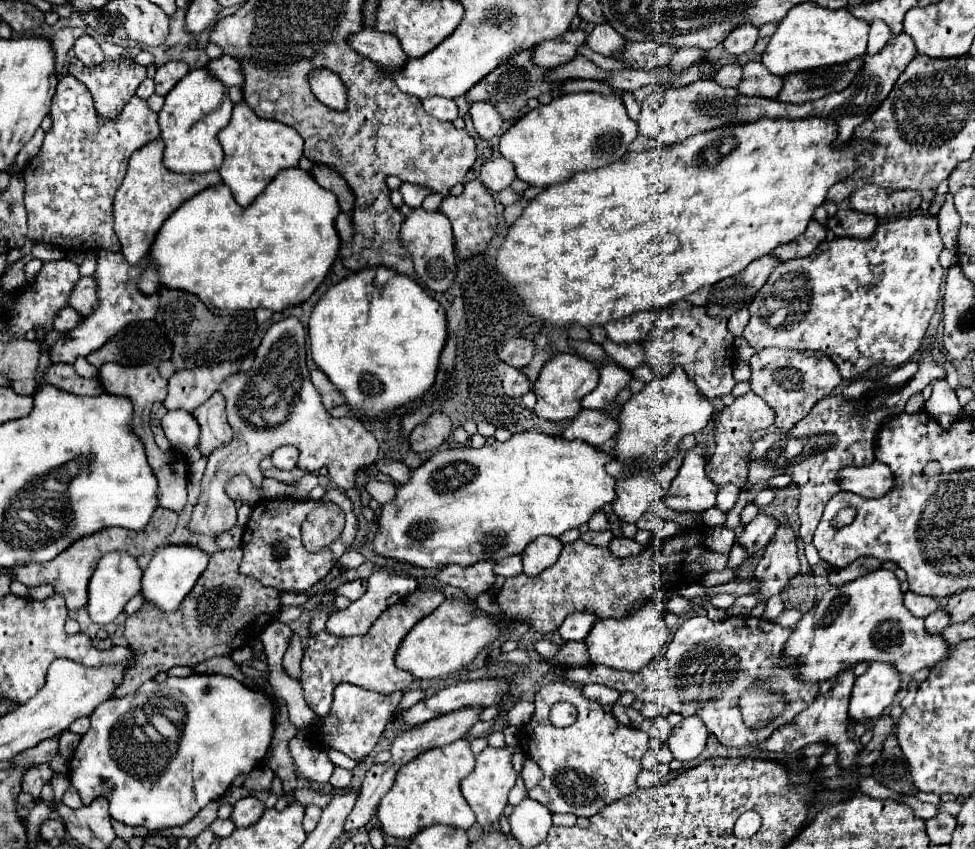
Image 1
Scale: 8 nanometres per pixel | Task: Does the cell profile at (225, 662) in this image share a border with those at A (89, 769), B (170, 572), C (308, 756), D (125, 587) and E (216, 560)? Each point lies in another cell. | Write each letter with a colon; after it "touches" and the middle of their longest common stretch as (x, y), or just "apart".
A: touches (222, 674)
B: apart
C: apart
D: apart
E: touches (210, 657)

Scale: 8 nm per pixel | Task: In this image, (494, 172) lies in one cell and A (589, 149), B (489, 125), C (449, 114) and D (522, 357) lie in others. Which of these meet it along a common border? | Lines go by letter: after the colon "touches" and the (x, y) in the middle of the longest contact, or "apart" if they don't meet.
A: touches (511, 162)
B: apart
C: apart
D: apart

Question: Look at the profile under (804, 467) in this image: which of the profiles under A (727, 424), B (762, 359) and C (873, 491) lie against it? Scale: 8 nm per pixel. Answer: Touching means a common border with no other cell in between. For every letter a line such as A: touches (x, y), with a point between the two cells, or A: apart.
A: touches (748, 467)
B: touches (800, 420)
C: touches (850, 465)

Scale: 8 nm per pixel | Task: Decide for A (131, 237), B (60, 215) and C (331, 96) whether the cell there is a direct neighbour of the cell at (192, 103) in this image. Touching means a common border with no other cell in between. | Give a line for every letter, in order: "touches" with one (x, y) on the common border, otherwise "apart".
A: touches (179, 173)
B: touches (158, 124)
C: apart

